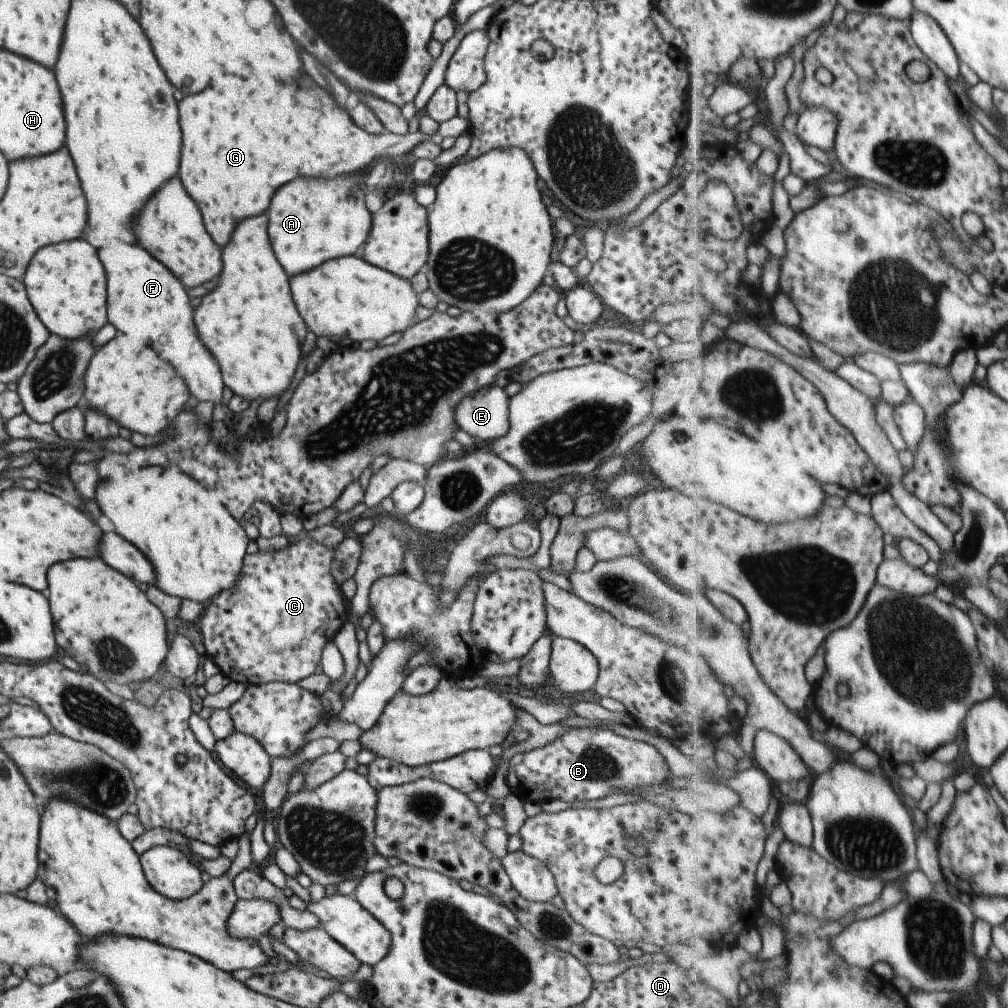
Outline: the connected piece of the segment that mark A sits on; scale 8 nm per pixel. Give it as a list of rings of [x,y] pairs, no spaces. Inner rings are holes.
[[[351,176],[291,180],[275,190],[267,208],[267,236],[273,242],[277,262],[289,276],[312,269],[324,260],[355,254],[369,229],[370,213],[363,201],[363,191]]]

